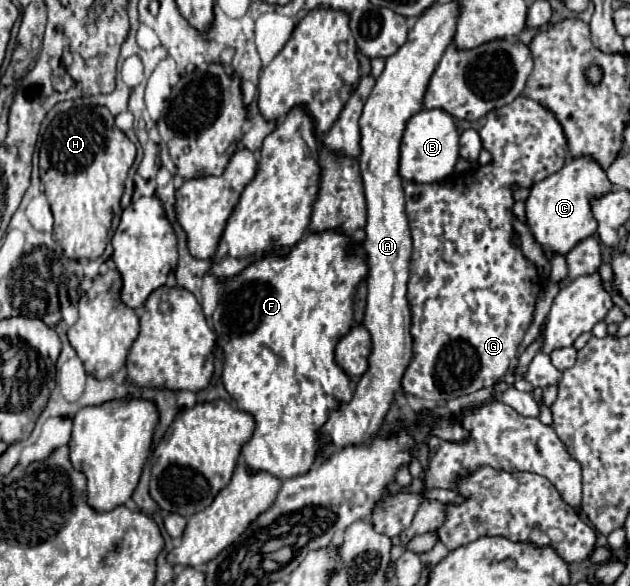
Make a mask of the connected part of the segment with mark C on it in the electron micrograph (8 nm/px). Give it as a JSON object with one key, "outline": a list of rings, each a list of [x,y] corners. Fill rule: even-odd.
{"outline":[[[589,155],[575,157],[563,165],[561,171],[545,177],[543,181],[531,187],[531,195],[525,201],[527,205],[527,225],[541,243],[543,251],[547,253],[561,253],[567,255],[581,239],[587,239],[597,231],[597,221],[591,213],[591,201],[597,197],[607,195],[613,189],[611,181],[607,179],[605,169]]]}

